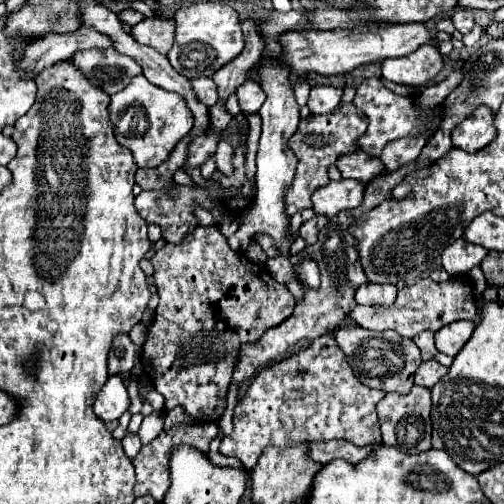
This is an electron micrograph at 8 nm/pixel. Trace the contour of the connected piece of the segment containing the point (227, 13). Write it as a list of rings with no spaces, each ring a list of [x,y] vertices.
[[[199,1],[177,9],[175,13],[175,43],[167,53],[171,65],[185,77],[195,79],[201,75],[211,77],[225,63],[235,59],[243,51],[243,33],[239,15],[225,3]]]

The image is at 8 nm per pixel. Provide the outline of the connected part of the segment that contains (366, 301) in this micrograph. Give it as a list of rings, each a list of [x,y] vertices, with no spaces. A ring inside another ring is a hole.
[[[365,283],[355,293],[355,301],[359,305],[383,305],[383,307],[391,307],[395,297],[397,297],[397,287],[395,285]]]

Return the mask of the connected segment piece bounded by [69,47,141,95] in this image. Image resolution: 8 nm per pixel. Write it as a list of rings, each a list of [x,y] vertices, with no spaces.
[[[113,47],[77,51],[77,55],[69,61],[89,79],[93,87],[103,89],[109,95],[121,91],[131,77],[141,73],[135,59],[117,53]]]

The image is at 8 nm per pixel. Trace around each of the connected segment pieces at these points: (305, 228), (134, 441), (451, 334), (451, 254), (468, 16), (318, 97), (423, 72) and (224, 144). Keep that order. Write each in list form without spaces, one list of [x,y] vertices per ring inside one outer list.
[[[313,215],[309,221],[305,221],[301,227],[299,227],[299,235],[307,239],[307,245],[313,245],[317,241],[317,233],[321,231],[321,227],[329,221],[329,217],[325,215]]]
[[[127,431],[127,435],[123,437],[121,443],[123,443],[123,449],[125,449],[125,453],[127,453],[129,459],[133,459],[133,457],[139,453],[139,449],[141,449],[139,437],[137,437],[135,433],[129,433],[129,431]]]
[[[473,321],[449,323],[449,327],[441,327],[441,331],[435,333],[435,345],[441,353],[455,357],[461,351],[461,347],[469,341],[473,329],[475,329]]]
[[[457,239],[449,247],[445,247],[441,257],[443,257],[443,267],[449,275],[465,275],[475,265],[479,265],[487,253],[489,251],[485,251],[483,247],[465,243],[465,239]]]
[[[459,9],[457,13],[453,13],[451,21],[453,21],[455,29],[461,31],[463,35],[465,35],[467,31],[471,31],[471,27],[473,27],[473,23],[475,23],[475,21],[473,21],[473,13],[471,13],[471,11],[463,11],[463,9]]]
[[[331,85],[329,87],[311,87],[307,107],[313,115],[329,113],[335,107],[339,107],[341,97],[343,97],[343,89],[337,89],[337,87],[331,87]]]
[[[425,43],[405,57],[385,59],[383,77],[401,85],[423,85],[433,79],[441,71],[441,67],[441,53],[437,51],[437,47]]]
[[[222,139],[219,142],[219,145],[215,154],[217,168],[227,176],[232,175],[234,171],[234,167],[232,164],[232,158],[234,155],[233,150],[234,149],[227,141],[225,139]]]

